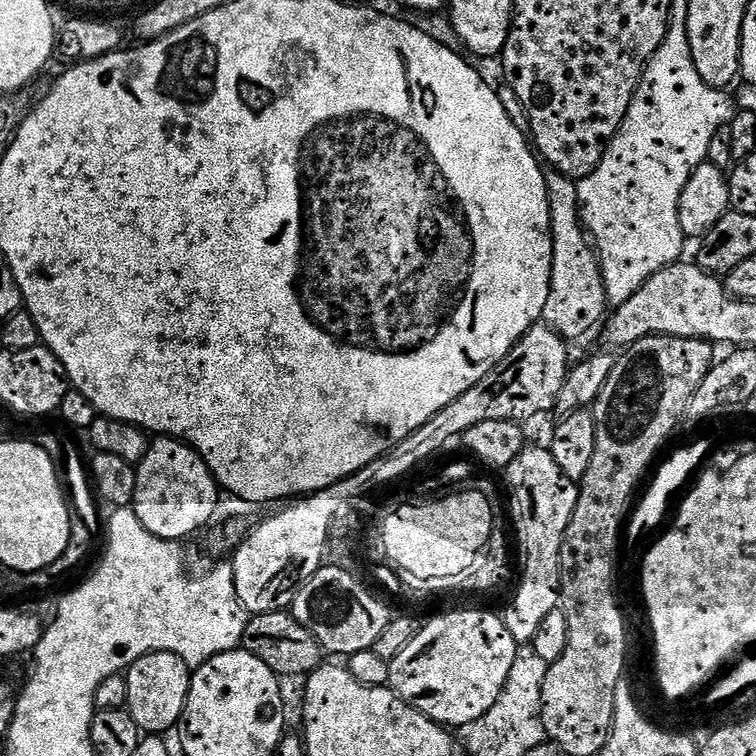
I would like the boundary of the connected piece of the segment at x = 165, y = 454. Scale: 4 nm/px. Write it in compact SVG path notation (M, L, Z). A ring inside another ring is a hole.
M166 435L153 439L147 445L144 457L135 465L135 471L137 486L130 507L150 534L163 540L184 542L199 528L207 529L213 523L212 515L221 496L216 479L183 440Z

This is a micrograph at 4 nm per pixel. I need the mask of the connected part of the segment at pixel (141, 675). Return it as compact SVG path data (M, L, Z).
M147 652L142 659L134 662L126 669L128 676L128 706L126 712L137 724L141 733L164 734L167 728L175 729L181 723L184 706L188 701L188 685L190 683L190 669L188 665L169 652Z

